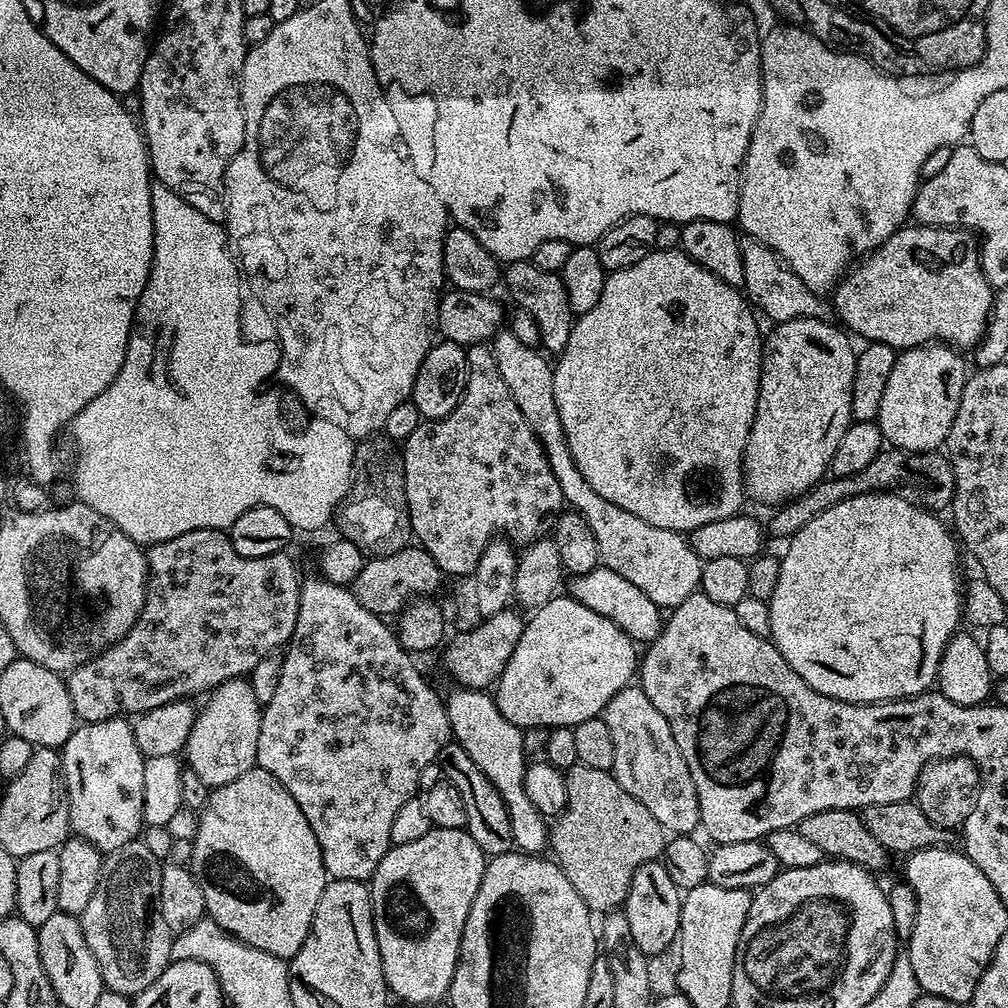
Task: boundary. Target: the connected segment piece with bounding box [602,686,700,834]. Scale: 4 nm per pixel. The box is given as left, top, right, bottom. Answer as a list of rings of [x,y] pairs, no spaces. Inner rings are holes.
[[[638,686],[618,690],[604,708],[602,718],[614,741],[614,766],[612,775],[658,822],[668,834],[692,834],[700,828],[698,794],[694,790],[694,778],[686,766],[686,758],[670,734],[670,722],[658,714],[654,702]]]

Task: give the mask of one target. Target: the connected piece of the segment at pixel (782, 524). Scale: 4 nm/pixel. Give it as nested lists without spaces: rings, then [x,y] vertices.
[[[888,446],[878,454],[878,458],[874,458],[874,462],[867,464],[863,470],[858,470],[858,474],[829,475],[819,480],[810,490],[789,500],[787,504],[779,505],[773,511],[776,513],[769,518],[768,524],[766,520],[766,532],[769,537],[777,536],[781,542],[787,541],[794,534],[798,534],[798,530],[802,530],[806,522],[818,518],[818,514],[826,514],[830,506],[838,506],[838,502],[846,502],[846,498],[858,498],[858,494],[867,492],[895,490],[929,510],[947,509],[954,498],[955,489],[954,470],[943,451],[907,452]]]

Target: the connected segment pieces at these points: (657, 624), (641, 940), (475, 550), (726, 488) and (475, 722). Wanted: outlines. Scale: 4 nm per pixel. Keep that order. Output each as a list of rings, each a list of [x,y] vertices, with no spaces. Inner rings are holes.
[[[599,566],[589,573],[573,575],[570,584],[571,581],[570,594],[574,599],[582,602],[582,606],[590,606],[594,614],[610,618],[610,622],[614,622],[637,645],[647,646],[658,638],[665,621],[662,610],[654,602],[650,602],[650,598],[646,598],[646,594],[642,594],[638,586],[622,578],[622,574],[614,574],[614,570]]]
[[[653,862],[638,866],[634,878],[630,878],[630,890],[626,894],[622,911],[626,922],[630,922],[630,934],[634,934],[634,946],[647,957],[664,952],[677,943],[680,935],[680,902],[682,890],[670,878],[663,863]]]
[[[487,343],[473,344],[467,353],[468,381],[458,406],[454,406],[446,418],[424,420],[402,444],[412,534],[415,543],[432,555],[445,577],[471,577],[486,546],[497,534],[508,538],[539,537],[544,523],[553,515],[552,520],[566,504],[562,486],[558,486],[558,478],[554,478],[554,470],[550,470],[539,438],[530,430],[526,418],[522,418],[522,410],[518,410],[518,402],[514,402],[510,386],[506,386],[502,374],[498,374],[498,362],[494,362],[491,347]]]
[[[656,248],[650,254],[646,254],[646,258],[634,262],[634,266],[626,266],[622,270],[605,275],[602,298],[598,298],[598,303],[594,305],[594,310],[586,310],[586,314],[576,316],[573,319],[572,329],[568,339],[566,339],[565,348],[555,357],[552,377],[554,378],[554,402],[558,405],[558,418],[562,420],[562,430],[564,431],[566,442],[570,446],[574,466],[578,466],[578,471],[582,474],[582,478],[586,478],[586,482],[590,482],[590,487],[597,494],[602,494],[602,498],[606,498],[606,502],[614,502],[614,506],[622,506],[622,510],[626,510],[629,514],[635,514],[637,518],[642,518],[642,522],[650,522],[650,526],[662,526],[662,530],[674,530],[681,534],[691,534],[698,526],[706,526],[706,522],[718,522],[722,518],[730,518],[743,509],[740,507],[746,504],[744,451],[746,450],[746,442],[750,438],[750,426],[756,417],[758,390],[760,389],[760,367],[764,357],[762,332],[760,336],[760,328],[756,325],[756,318],[758,319],[758,316],[753,305],[749,303],[745,293],[740,288],[732,288],[726,282],[722,282],[722,278],[714,278],[714,274],[710,274],[710,270],[703,268],[698,261],[693,260],[687,252],[680,248]]]
[[[456,686],[449,696],[446,696],[448,721],[452,727],[451,739],[470,754],[474,766],[486,774],[486,778],[498,790],[506,810],[510,814],[512,827],[512,843],[519,851],[540,854],[549,847],[549,821],[530,802],[524,785],[524,736],[525,733],[514,722],[506,722],[502,718],[502,710],[498,710],[495,699],[487,691],[478,688]]]

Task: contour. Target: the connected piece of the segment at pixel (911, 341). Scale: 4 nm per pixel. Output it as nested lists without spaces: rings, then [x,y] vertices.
[[[905,226],[890,234],[882,246],[869,252],[855,267],[844,273],[830,296],[839,323],[849,333],[857,332],[861,341],[885,344],[897,350],[933,342],[960,350],[975,349],[990,323],[993,299],[994,290],[982,274],[977,237],[966,228],[923,226]]]

